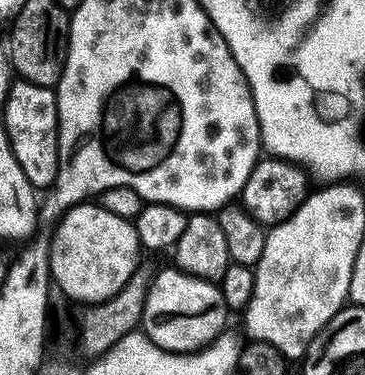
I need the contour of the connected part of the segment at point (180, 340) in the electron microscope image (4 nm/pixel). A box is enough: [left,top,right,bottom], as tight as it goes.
[140,268,227,354]

